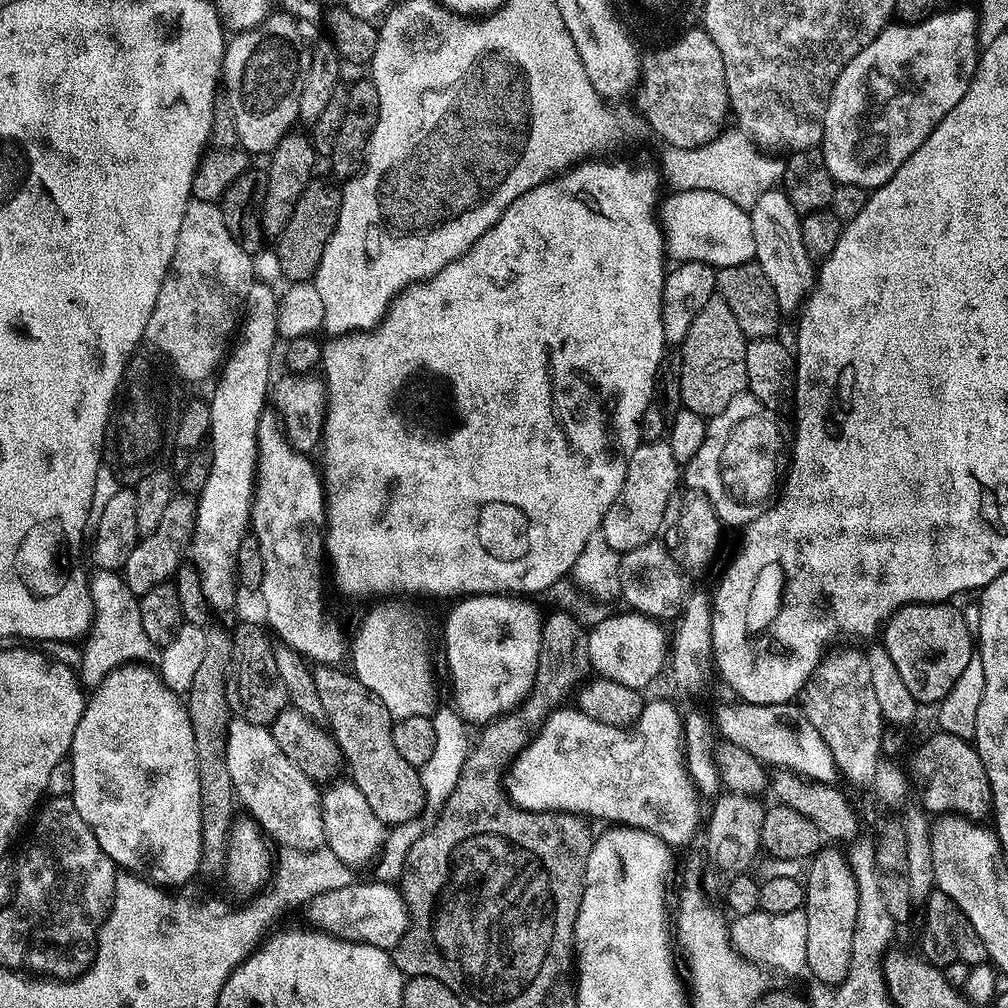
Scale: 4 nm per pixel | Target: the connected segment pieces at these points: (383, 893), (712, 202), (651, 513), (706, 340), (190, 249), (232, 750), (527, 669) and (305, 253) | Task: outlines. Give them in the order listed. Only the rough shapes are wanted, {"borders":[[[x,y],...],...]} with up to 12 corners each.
{"borders":[[[353,882],[308,901],[313,929],[385,950],[408,929],[395,883]],[[673,191],[658,219],[673,261],[720,269],[755,257],[745,209]],[[664,440],[641,442],[606,510],[621,554],[661,535],[682,465]],[[720,295],[678,351],[680,399],[718,415],[748,386],[746,346]],[[188,201],[144,340],[221,367],[254,283],[219,203]],[[228,723],[231,791],[273,841],[324,844],[321,789],[263,724]],[[470,596],[444,620],[451,703],[469,725],[534,686],[542,612]],[[313,179],[275,241],[286,281],[315,277],[340,217],[339,187]]]}

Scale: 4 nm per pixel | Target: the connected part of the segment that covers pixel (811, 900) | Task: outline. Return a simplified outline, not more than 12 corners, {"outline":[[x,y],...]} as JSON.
{"outline":[[839,847],[811,857],[806,962],[820,984],[850,970],[857,886]]}

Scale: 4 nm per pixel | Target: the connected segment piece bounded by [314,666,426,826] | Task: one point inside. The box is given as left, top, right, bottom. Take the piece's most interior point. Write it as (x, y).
(362, 725)

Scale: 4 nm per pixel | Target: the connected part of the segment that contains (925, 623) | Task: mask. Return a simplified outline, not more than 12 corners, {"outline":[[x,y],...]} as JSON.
{"outline":[[955,603],[905,604],[882,643],[921,705],[974,653]]}

